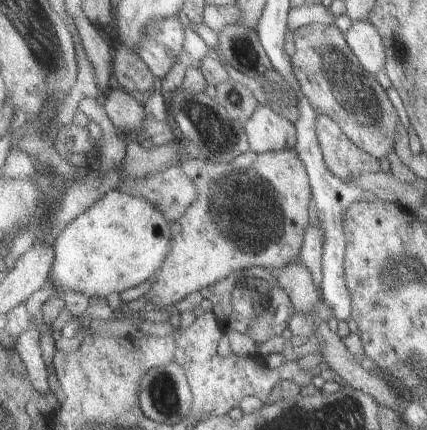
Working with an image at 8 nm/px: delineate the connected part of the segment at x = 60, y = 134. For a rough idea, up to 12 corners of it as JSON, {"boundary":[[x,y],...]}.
{"boundary":[[72,122],[60,126],[56,150],[91,155],[94,144],[89,127]]}

